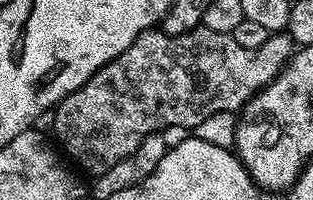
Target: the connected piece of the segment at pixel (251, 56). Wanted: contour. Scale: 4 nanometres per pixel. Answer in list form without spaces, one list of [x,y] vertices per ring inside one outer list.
[[[203,26],[179,35],[167,35],[161,29],[145,31],[120,57],[105,63],[80,89],[58,102],[54,108],[53,138],[58,138],[57,146],[67,156],[70,154],[90,177],[97,177],[112,169],[116,161],[124,161],[124,157],[136,153],[144,137],[165,132],[165,127],[193,129],[216,113],[241,112],[257,91],[265,89],[286,68],[295,50],[294,38],[288,33],[271,33],[260,49],[244,49],[233,35],[216,33]]]

